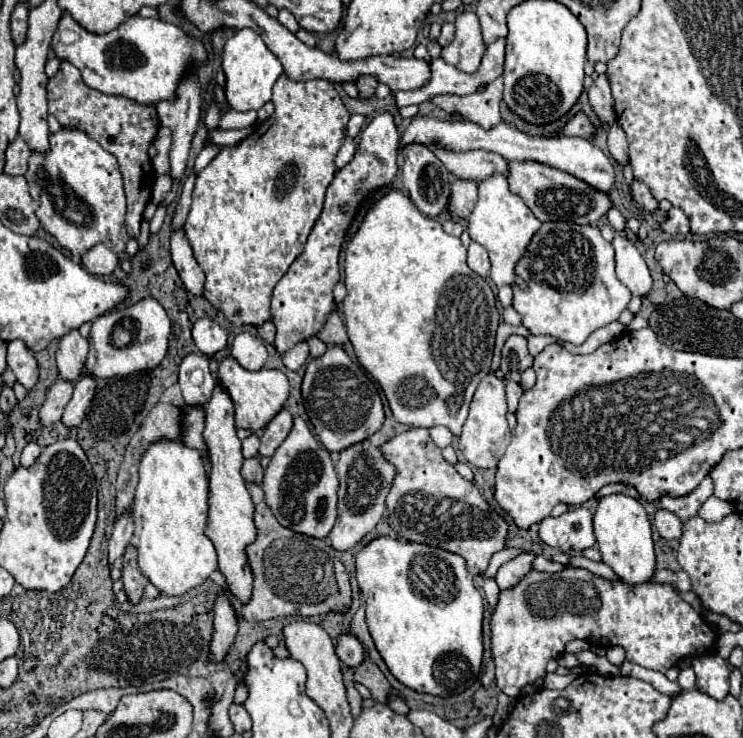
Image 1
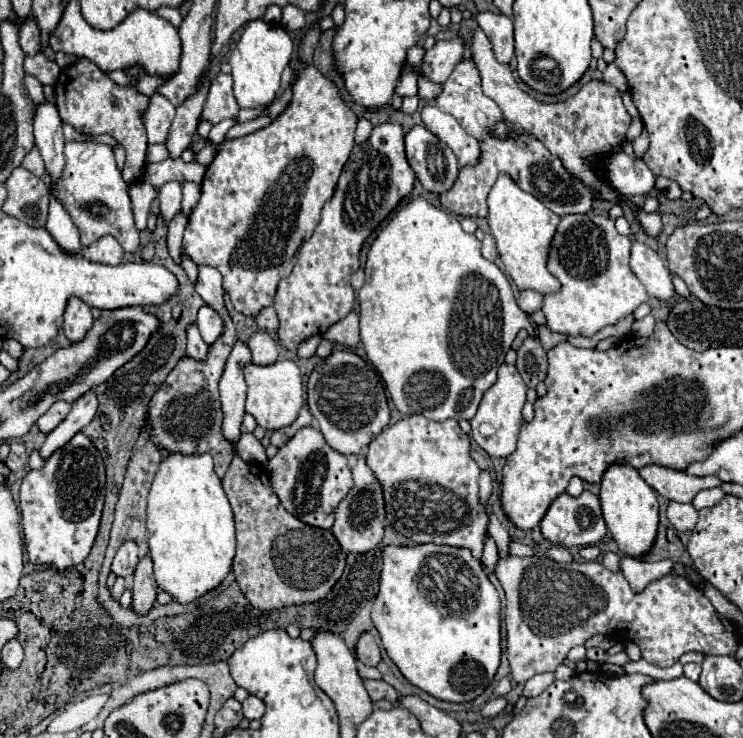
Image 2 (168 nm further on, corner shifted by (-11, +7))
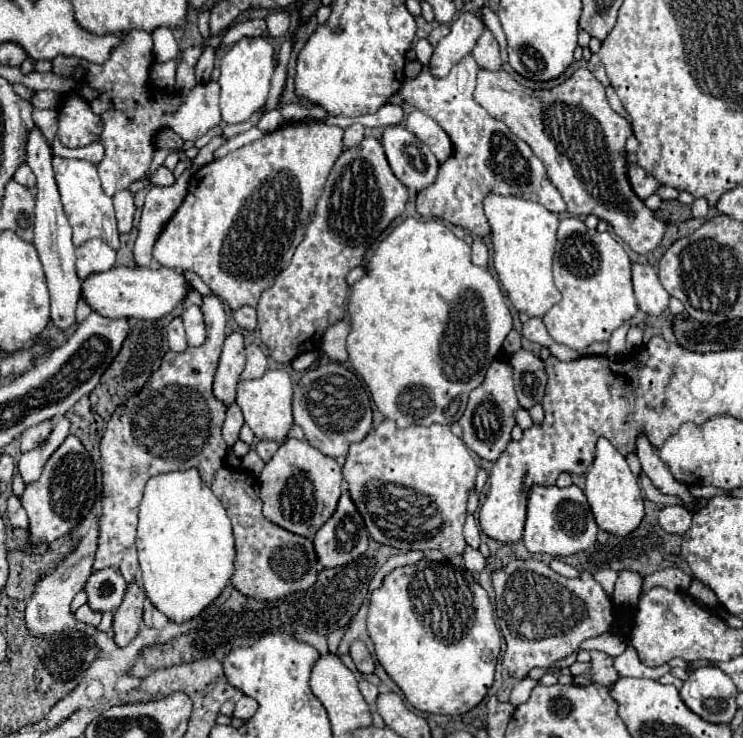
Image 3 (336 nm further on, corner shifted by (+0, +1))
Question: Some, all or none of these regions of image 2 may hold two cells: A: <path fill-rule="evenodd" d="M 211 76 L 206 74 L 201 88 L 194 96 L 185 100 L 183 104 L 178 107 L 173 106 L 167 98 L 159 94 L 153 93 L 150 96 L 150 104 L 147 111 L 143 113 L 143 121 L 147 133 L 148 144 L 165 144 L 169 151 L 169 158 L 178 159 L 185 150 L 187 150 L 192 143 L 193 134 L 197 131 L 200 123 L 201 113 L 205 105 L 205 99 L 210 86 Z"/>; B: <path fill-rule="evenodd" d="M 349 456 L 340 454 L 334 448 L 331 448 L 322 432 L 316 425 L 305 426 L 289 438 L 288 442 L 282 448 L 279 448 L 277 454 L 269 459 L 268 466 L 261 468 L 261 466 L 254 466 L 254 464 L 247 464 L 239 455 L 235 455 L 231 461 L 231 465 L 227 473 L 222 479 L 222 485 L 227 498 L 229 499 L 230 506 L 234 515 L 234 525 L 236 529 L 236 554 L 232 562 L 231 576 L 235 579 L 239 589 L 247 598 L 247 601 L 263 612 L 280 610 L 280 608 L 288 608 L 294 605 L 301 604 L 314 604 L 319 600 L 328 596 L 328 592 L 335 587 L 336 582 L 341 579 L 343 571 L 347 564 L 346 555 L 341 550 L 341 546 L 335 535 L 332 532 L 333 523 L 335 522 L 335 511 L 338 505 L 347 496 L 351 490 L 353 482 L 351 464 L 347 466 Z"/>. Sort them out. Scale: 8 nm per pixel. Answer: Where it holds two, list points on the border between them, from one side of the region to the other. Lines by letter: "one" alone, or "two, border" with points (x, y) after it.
A: two, border (176, 107), (173, 119), (167, 128), (164, 143)
B: two, border (266, 468), (270, 486), (280, 503), (290, 513), (314, 527), (331, 529)

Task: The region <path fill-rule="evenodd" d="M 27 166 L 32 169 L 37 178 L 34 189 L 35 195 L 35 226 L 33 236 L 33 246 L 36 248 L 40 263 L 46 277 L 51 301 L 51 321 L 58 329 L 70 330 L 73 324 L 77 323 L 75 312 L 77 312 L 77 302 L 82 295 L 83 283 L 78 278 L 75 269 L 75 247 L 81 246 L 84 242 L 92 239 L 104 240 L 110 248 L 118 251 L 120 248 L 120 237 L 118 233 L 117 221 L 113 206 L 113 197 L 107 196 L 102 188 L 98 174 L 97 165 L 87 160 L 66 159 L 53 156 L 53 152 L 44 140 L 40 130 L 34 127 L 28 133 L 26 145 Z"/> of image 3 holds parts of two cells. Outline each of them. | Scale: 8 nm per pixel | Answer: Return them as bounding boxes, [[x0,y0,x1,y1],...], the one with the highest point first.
[[26,127,83,330],[52,156,121,251]]

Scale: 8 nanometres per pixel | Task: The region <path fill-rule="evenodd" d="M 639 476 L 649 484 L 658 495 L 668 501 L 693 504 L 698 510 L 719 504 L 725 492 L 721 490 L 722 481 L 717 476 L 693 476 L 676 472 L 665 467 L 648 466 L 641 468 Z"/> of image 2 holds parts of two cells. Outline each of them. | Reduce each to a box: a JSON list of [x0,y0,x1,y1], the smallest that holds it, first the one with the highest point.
[[638,466,722,504],[693,487,725,510]]

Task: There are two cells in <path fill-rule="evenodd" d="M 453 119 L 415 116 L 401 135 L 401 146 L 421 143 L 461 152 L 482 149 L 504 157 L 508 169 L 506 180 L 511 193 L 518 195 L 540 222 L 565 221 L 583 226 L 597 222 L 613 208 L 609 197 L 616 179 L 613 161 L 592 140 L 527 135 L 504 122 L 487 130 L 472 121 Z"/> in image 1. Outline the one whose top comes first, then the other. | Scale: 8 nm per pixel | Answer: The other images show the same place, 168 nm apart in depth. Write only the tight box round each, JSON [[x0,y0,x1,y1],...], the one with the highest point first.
[[401,116,615,194],[507,161,613,225]]

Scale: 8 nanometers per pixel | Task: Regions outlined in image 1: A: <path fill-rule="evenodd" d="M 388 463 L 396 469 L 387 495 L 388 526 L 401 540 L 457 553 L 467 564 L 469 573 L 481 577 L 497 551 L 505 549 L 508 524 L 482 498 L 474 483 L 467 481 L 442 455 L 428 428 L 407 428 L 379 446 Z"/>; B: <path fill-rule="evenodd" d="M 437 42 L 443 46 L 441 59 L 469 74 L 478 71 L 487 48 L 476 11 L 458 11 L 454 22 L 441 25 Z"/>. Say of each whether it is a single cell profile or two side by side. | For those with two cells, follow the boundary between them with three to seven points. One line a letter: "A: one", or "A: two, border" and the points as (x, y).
A: one
B: two, border (454, 22), (453, 39), (443, 46)

